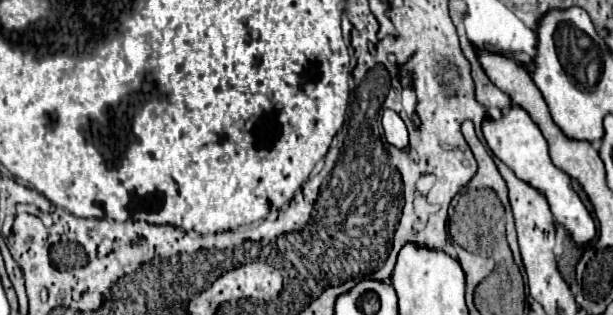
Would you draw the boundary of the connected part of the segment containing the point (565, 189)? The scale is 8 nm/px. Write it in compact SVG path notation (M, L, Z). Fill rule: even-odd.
M512 104L508 108L508 112L502 112L502 118L486 118L482 122L482 132L484 138L490 146L490 150L506 164L512 168L512 172L526 180L528 184L536 186L538 190L542 190L546 194L546 200L550 204L550 210L554 214L554 220L558 222L560 228L568 230L568 234L574 238L574 242L584 248L588 246L594 236L596 236L596 226L592 216L588 214L586 206L582 204L580 196L572 190L570 186L570 176L566 172L562 172L560 168L556 168L548 156L548 146L546 140L542 136L542 132L538 130L538 126L530 120L530 116L516 104Z

